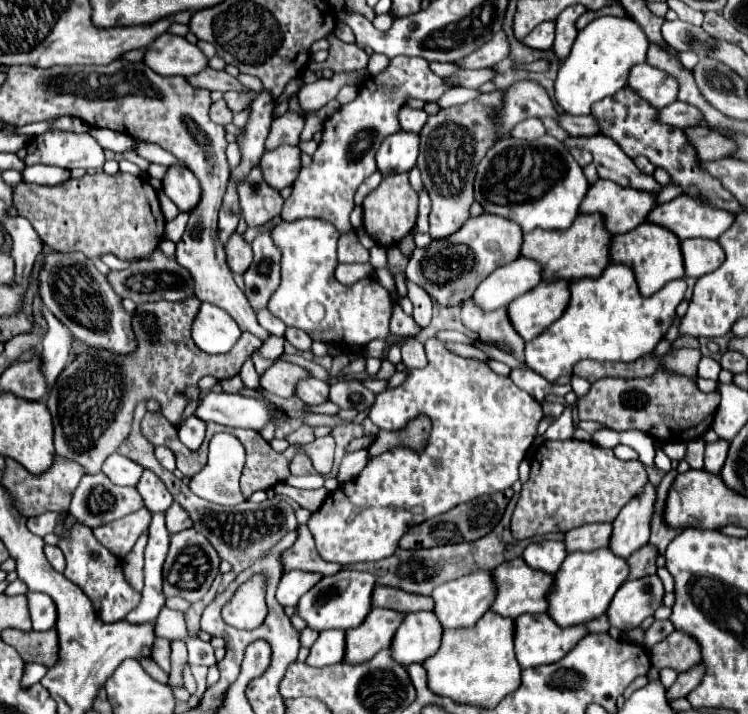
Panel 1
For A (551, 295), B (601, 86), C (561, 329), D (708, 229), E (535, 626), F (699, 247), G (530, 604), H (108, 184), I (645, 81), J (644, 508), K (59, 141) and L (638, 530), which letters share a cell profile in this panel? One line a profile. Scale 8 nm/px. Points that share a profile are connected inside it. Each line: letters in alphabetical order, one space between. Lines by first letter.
A
B
C
D
E
F
G
H
I
J L
K

